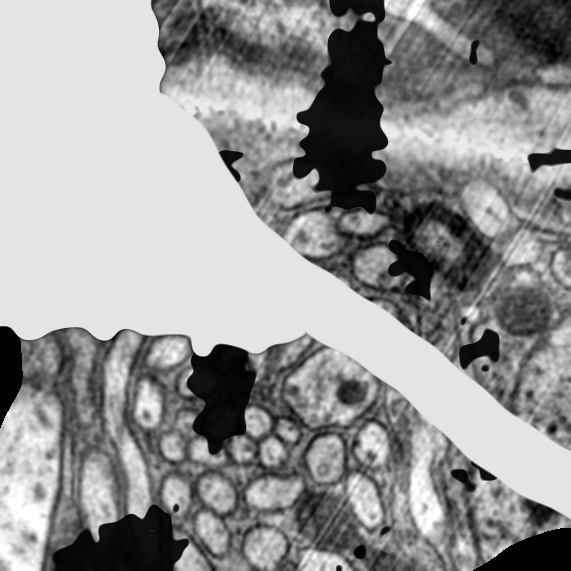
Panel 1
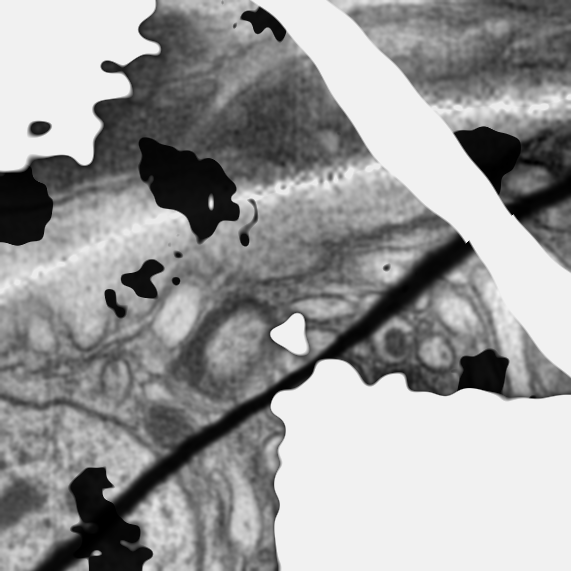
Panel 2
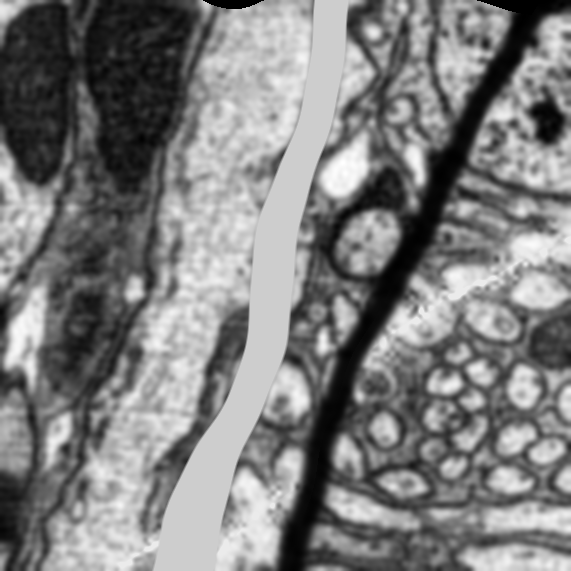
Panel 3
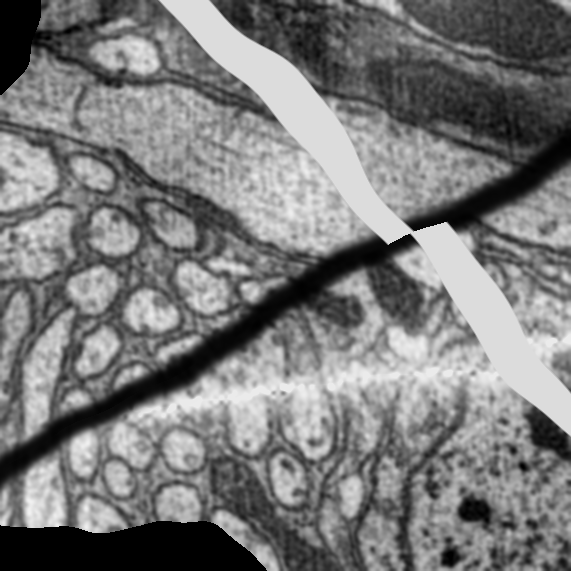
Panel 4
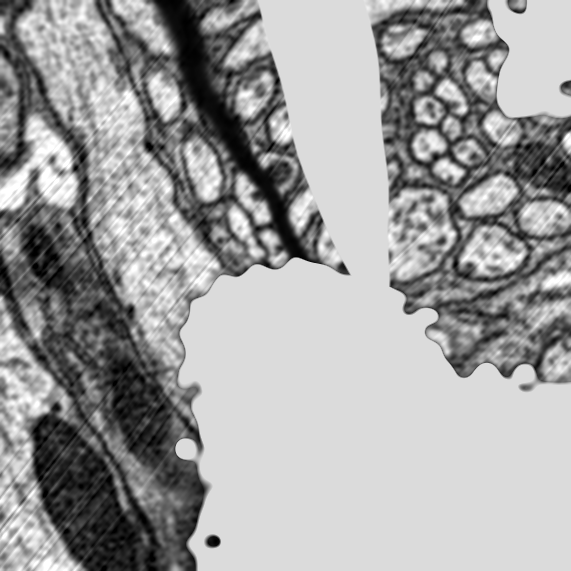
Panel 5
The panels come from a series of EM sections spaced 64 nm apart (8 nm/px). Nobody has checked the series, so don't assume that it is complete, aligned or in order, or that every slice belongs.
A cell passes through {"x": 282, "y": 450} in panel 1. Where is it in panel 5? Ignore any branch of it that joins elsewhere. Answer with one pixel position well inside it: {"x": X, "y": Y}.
{"x": 469, "y": 152}

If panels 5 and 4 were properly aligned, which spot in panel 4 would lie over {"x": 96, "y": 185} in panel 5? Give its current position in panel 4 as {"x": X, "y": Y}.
{"x": 144, "y": 98}

